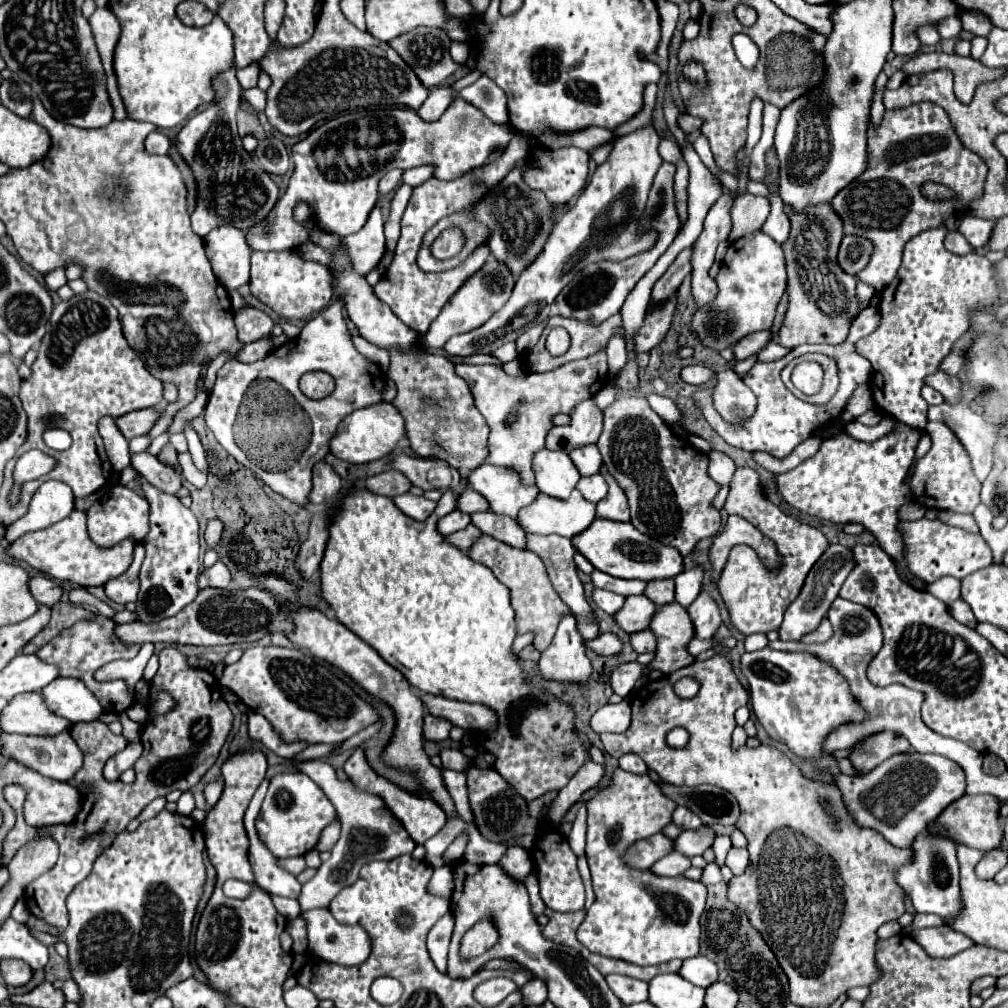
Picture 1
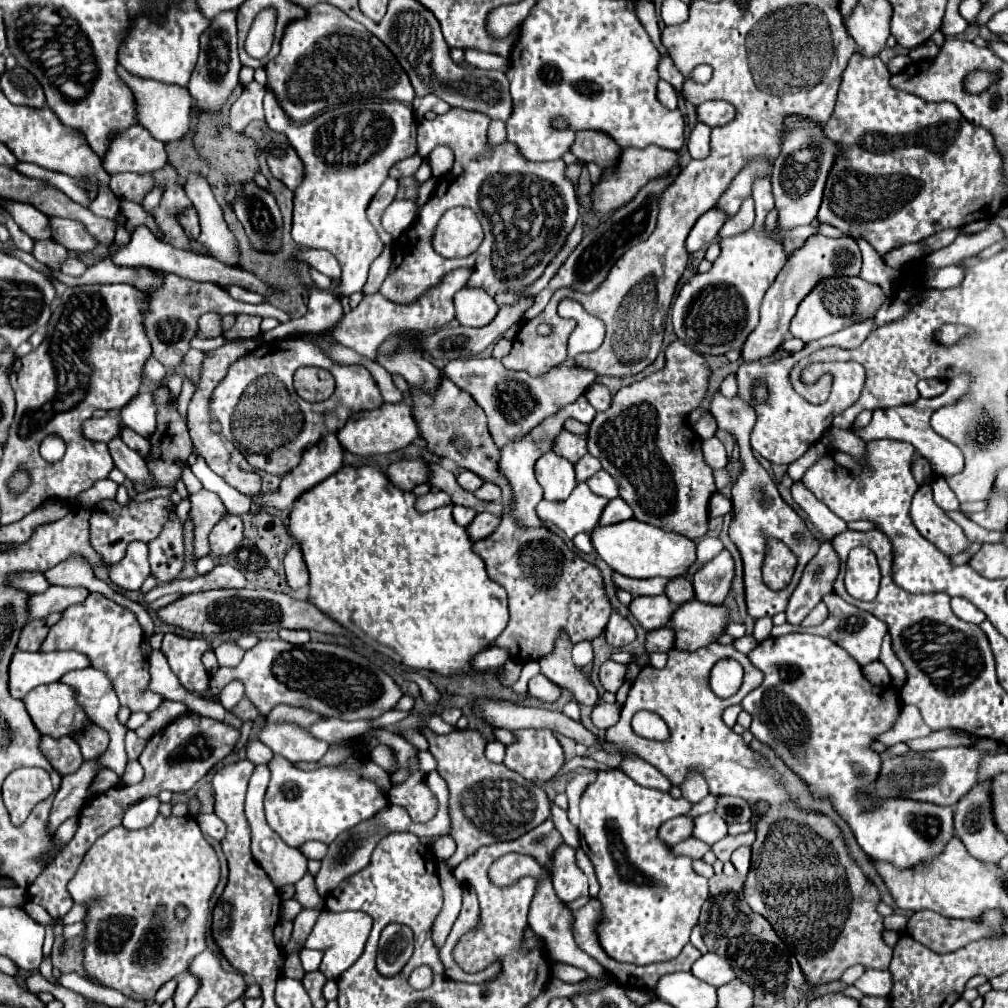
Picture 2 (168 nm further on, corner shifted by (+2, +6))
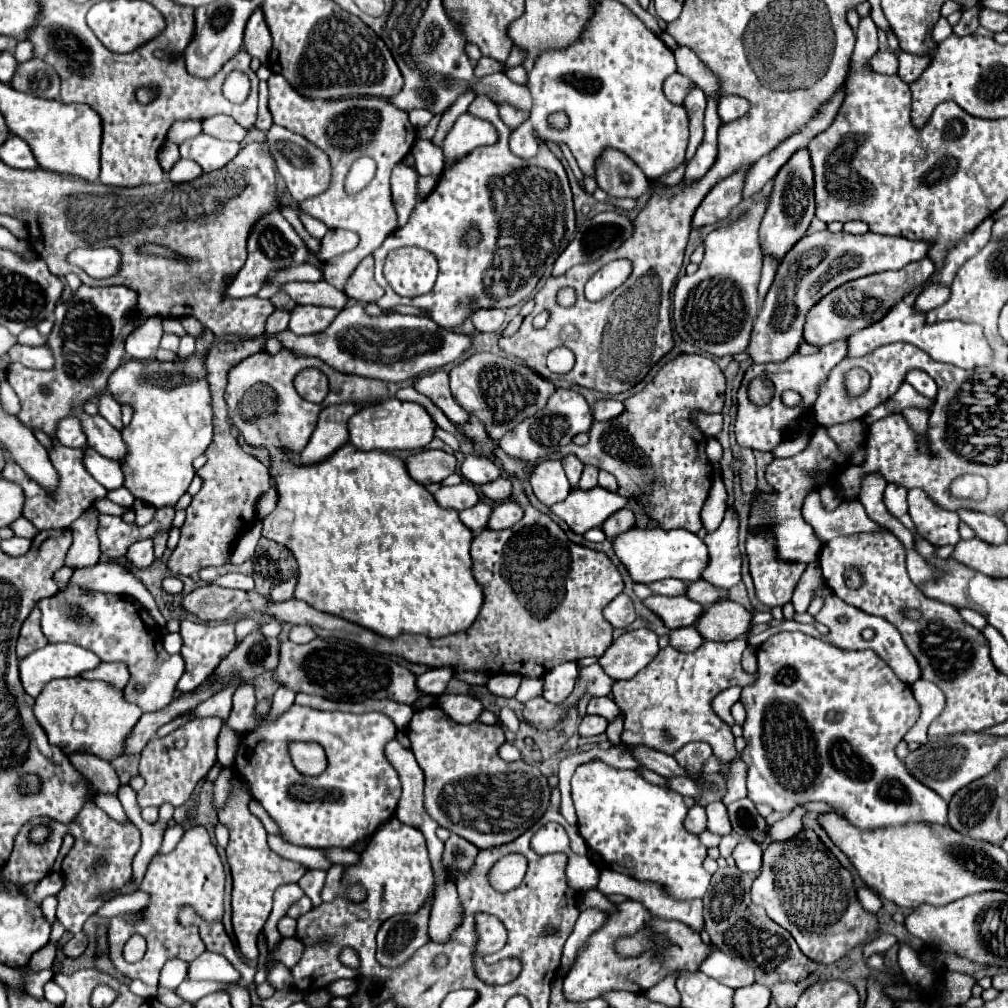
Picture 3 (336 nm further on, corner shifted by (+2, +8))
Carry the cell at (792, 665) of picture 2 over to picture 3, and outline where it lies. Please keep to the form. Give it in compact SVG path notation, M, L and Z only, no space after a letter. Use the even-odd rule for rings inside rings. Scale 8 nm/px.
M777 633L777 635L769 637L757 649L757 661L759 661L757 679L755 679L753 687L745 687L741 693L741 701L747 709L747 719L743 723L743 737L745 737L747 745L741 753L741 757L749 767L749 771L747 771L749 795L747 797L753 803L765 803L773 811L791 813L801 803L825 801L825 803L833 805L837 809L837 813L841 813L847 821L851 821L853 825L857 825L861 829L879 829L881 825L899 825L905 821L925 821L925 823L941 823L941 825L947 823L947 803L933 789L929 789L921 781L917 781L895 755L895 747L899 745L899 741L917 723L917 719L921 715L921 707L919 707L917 699L913 697L911 685L899 681L897 675L893 673L893 669L875 651L871 651L871 649L843 651L843 649L837 649L835 645L829 645L821 639L809 637L805 633Z

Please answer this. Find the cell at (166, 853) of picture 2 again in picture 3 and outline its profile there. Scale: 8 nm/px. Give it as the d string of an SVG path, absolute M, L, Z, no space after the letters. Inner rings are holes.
M193 825L187 829L183 839L177 843L177 847L167 855L155 855L147 867L145 879L141 881L141 891L151 895L149 905L141 911L141 921L137 925L131 925L127 921L129 915L119 915L111 919L109 925L109 957L113 965L125 973L131 979L141 979L147 985L159 983L159 973L165 961L177 957L183 961L197 959L205 945L199 937L197 925L181 925L177 915L179 909L189 905L193 911L207 919L207 921L219 921L223 917L223 887L225 887L225 871L221 857L215 849L215 845L209 839L209 833L201 825ZM139 933L147 941L147 953L137 963L127 963L123 959L123 945L127 939Z

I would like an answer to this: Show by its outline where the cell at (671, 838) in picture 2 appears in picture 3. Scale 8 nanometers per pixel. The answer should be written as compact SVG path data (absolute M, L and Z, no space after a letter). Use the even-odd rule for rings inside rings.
M695 805L695 807L691 807L691 809L689 809L687 819L685 819L685 829L687 829L689 833L695 833L695 835L699 835L699 833L703 833L703 831L707 829L707 815L705 815L705 807Z

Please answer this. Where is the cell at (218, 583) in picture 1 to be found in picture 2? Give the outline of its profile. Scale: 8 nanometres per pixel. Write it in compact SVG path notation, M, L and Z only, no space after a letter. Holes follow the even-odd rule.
M223 563L223 565L215 565L207 575L197 575L193 579L177 579L177 583L169 583L169 587L155 587L143 597L143 601L151 603L169 593L187 595L195 591L205 591L205 589L241 589L245 585L247 581L241 575L241 571Z

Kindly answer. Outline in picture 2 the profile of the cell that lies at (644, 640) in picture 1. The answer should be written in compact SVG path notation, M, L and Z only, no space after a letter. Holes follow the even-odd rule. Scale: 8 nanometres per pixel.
M669 627L653 629L645 635L645 649L647 653L657 653L657 651L669 651L673 645L673 631Z

